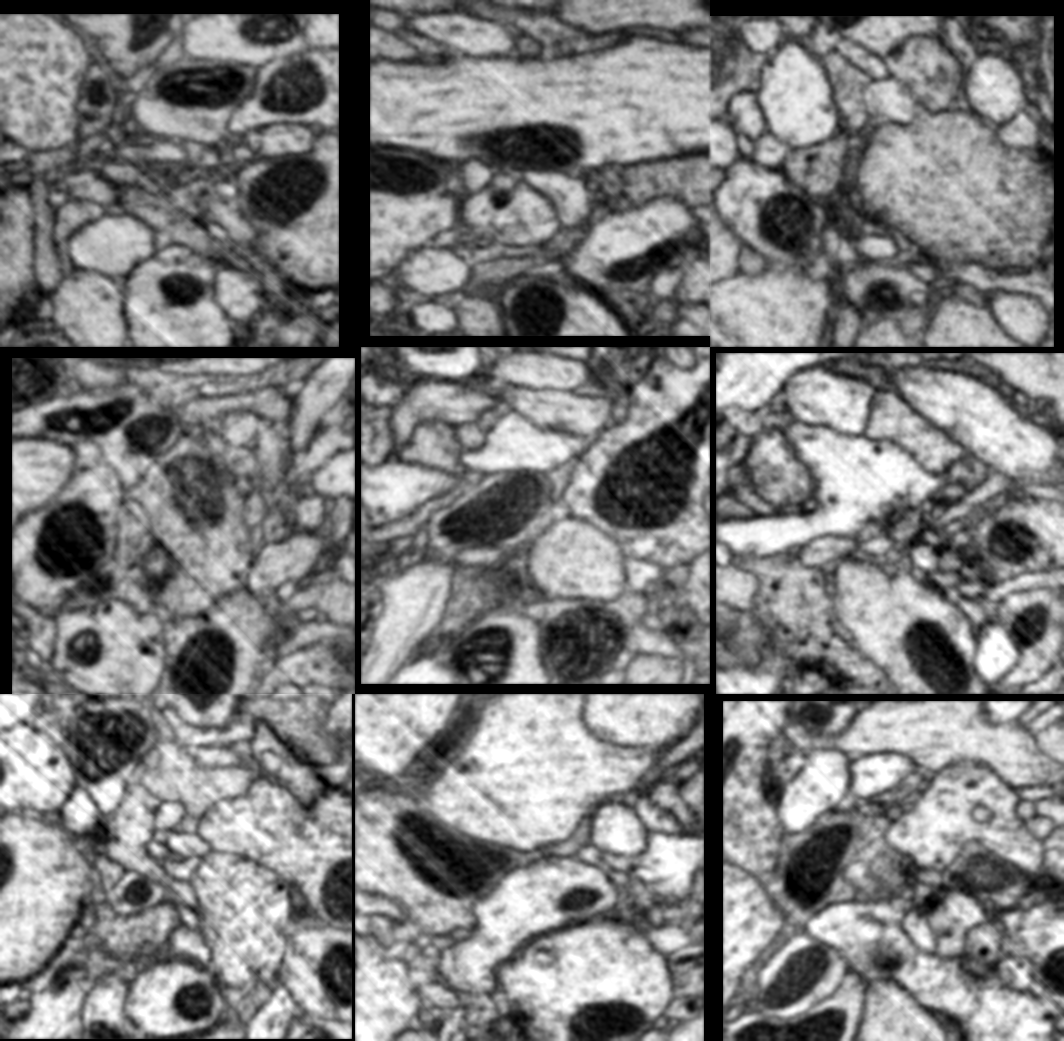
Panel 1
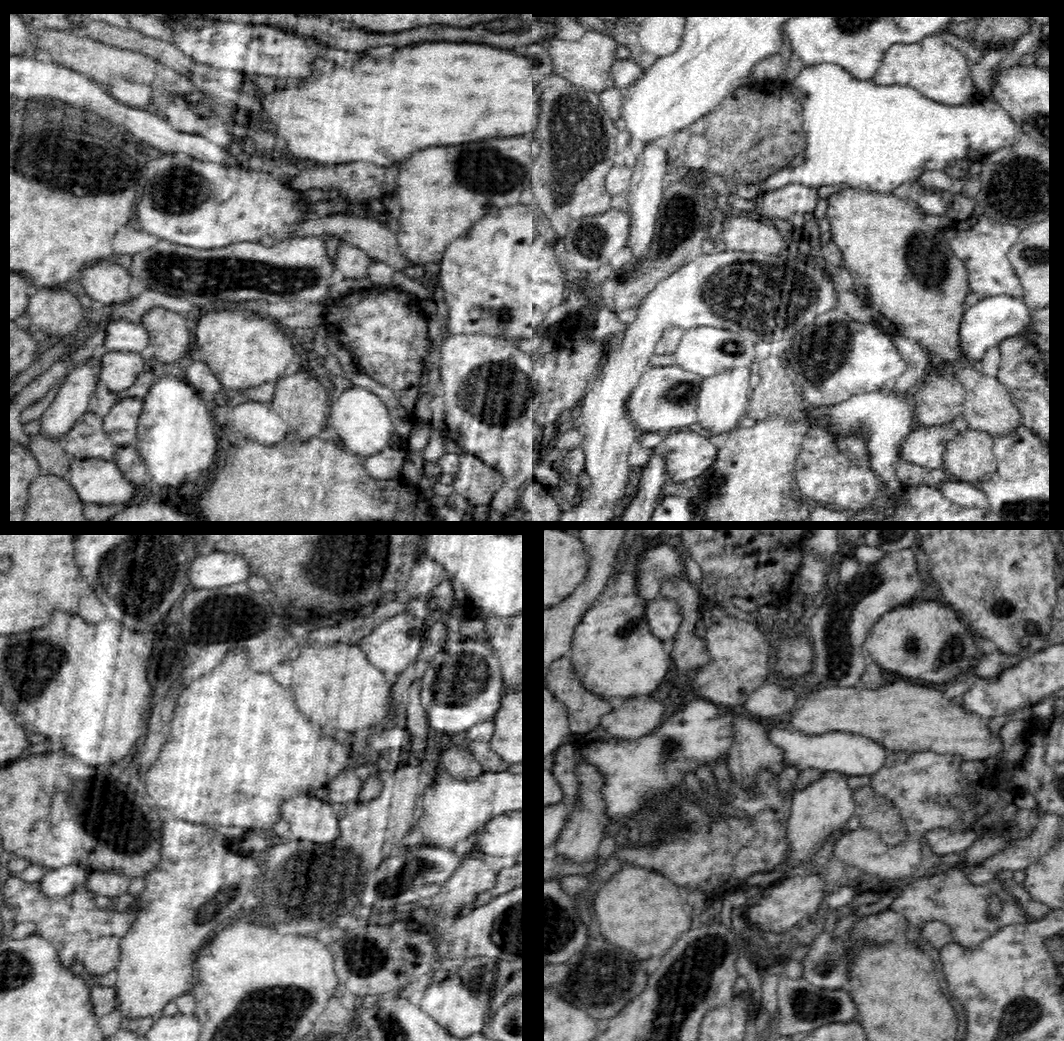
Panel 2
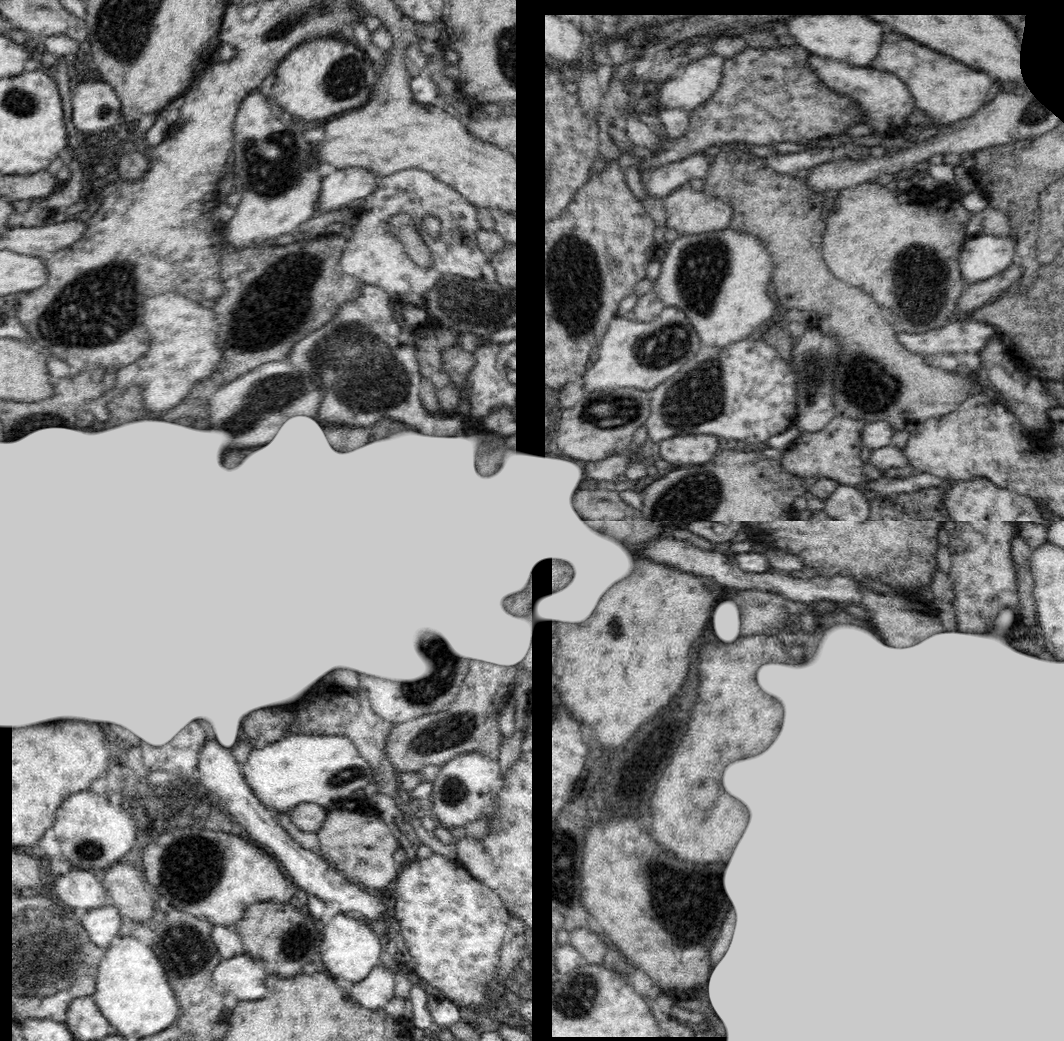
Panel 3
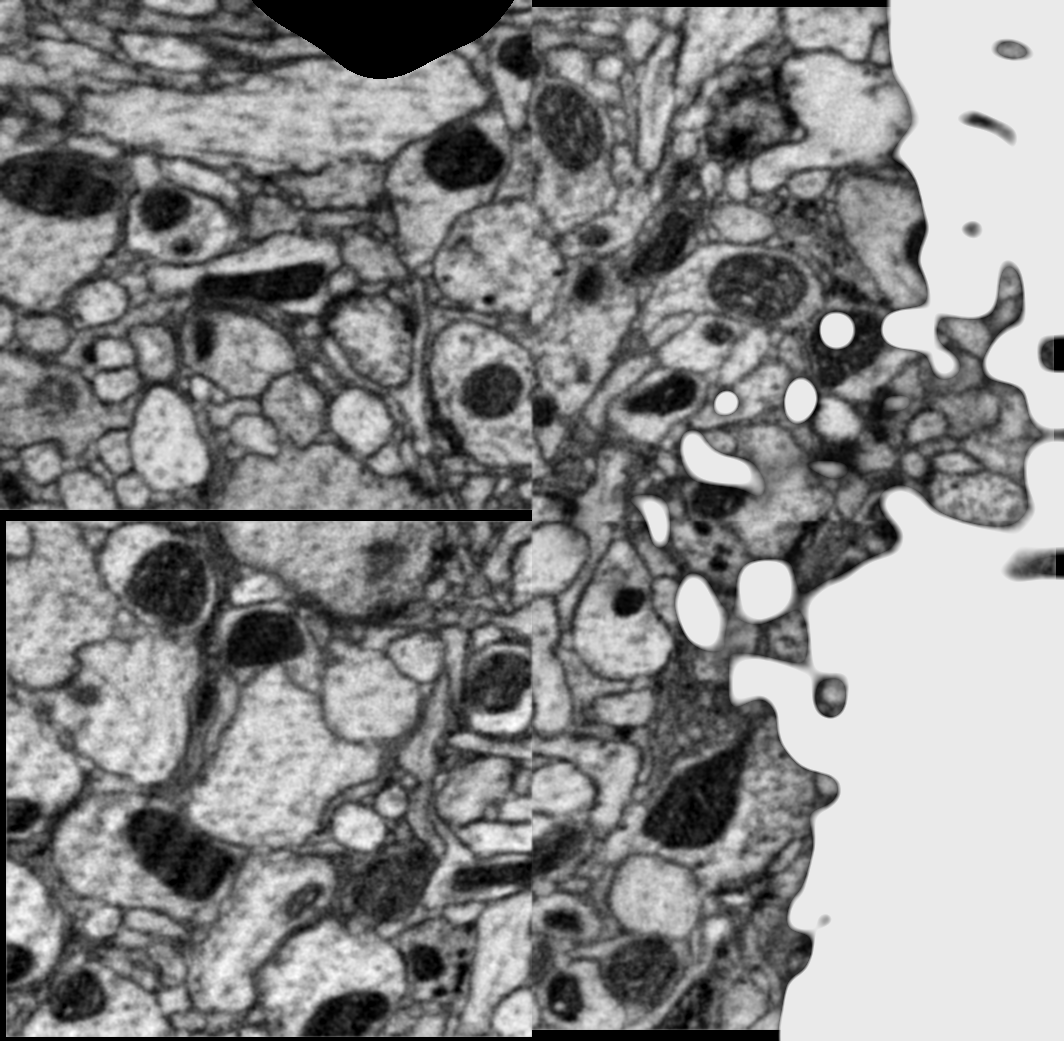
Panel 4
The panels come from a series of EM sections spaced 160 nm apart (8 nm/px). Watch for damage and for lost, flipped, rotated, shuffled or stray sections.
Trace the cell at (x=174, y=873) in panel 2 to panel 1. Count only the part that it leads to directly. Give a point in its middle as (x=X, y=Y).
(x=557, y=890)

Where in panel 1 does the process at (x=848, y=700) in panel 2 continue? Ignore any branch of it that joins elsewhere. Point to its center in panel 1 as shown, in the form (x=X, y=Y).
(x=940, y=732)

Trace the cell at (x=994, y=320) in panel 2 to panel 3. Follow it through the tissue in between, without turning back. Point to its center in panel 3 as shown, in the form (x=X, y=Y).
(x=983, y=257)

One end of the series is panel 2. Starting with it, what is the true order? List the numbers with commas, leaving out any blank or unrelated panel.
2, 4, 1, 3

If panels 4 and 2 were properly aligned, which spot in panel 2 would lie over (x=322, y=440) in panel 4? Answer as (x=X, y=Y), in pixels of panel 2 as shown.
(x=323, y=431)

